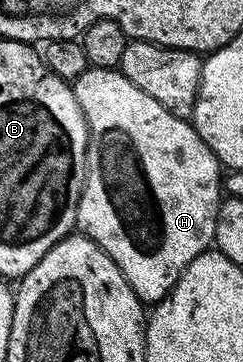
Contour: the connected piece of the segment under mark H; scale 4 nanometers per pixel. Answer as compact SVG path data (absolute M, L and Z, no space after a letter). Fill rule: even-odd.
M89 67L83 75L76 78L72 90L78 99L78 107L82 107L88 124L88 174L84 180L84 190L76 212L76 229L94 243L98 243L98 247L102 247L102 251L106 251L106 255L110 255L110 259L114 259L114 263L118 263L118 271L122 271L122 275L130 283L130 287L136 292L140 301L145 303L161 301L163 297L172 292L172 288L178 283L184 268L198 255L209 252L210 246L216 240L214 227L218 207L222 200L221 163L214 155L214 151L210 151L210 147L206 147L206 143L192 126L191 120L166 111L166 107L162 107L162 103L150 99L150 95L146 95L146 91L134 87L134 83L130 83L130 79L126 79L126 75L122 75L119 68L93 69Z

